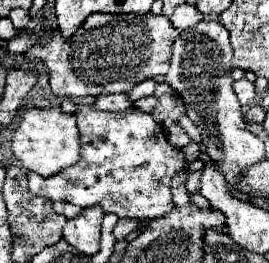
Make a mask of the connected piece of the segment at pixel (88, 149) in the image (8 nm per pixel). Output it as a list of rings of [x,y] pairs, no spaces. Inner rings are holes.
[[[94,104],[82,106],[76,114],[82,156],[76,164],[62,172],[42,178],[28,174],[30,192],[52,202],[62,200],[82,208],[100,204],[104,212],[130,220],[154,220],[174,208],[170,194],[170,180],[176,172],[186,168],[184,154],[170,146],[166,132],[158,126],[152,114],[110,114],[98,110]],[[168,188],[168,194],[164,194]]]

